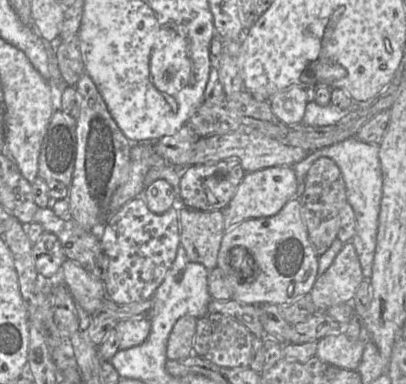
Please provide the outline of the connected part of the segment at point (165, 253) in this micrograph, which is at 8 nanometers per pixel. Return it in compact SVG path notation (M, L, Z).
M138 196L105 220L99 241L108 257L108 270L103 279L107 298L124 305L153 297L180 245L178 211L175 204L166 212L155 214L148 209L143 197Z

